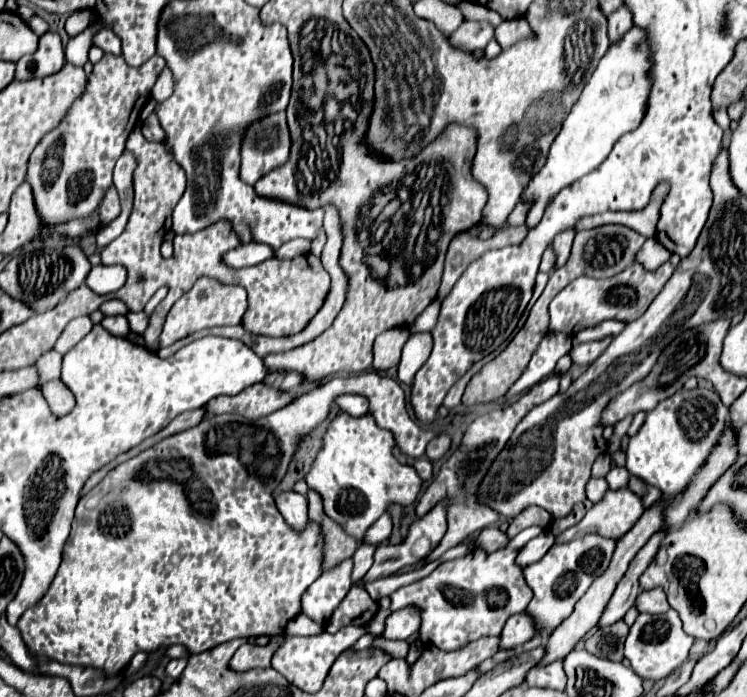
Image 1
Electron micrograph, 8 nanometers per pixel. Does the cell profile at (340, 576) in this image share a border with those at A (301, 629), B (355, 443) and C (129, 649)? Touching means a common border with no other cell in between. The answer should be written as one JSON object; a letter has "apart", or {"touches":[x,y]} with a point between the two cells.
{"A":{"touches":[312,620]},"B":{"touches":[352,570]},"C":{"touches":[305,591]}}

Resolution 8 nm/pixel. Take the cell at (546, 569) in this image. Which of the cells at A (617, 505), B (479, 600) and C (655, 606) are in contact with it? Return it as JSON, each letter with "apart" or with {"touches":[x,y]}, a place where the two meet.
{"A":{"touches":[586,534]},"B":{"touches":[529,588]},"C":"apart"}

